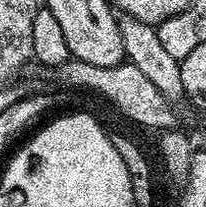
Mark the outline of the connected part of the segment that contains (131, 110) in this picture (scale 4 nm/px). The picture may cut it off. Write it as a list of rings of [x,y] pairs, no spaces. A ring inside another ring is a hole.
[[[73,58],[66,61],[60,69],[60,75],[70,80],[74,88],[87,88],[90,92],[99,92],[112,107],[126,120],[139,124],[142,128],[158,128],[157,130],[170,130],[175,127],[175,105],[156,88],[151,80],[143,75],[143,71],[129,62],[116,66],[91,66],[89,62],[80,62]]]

